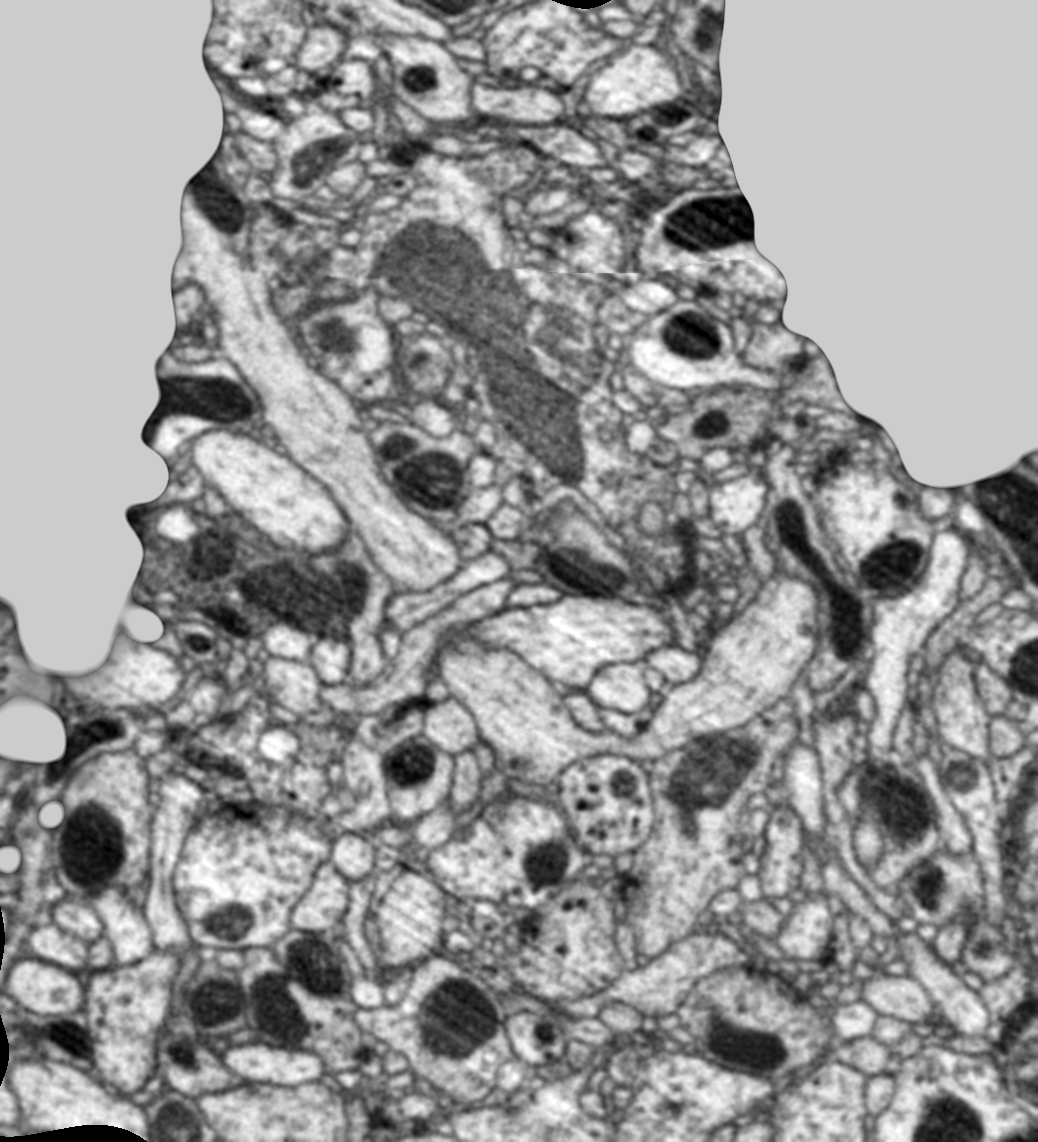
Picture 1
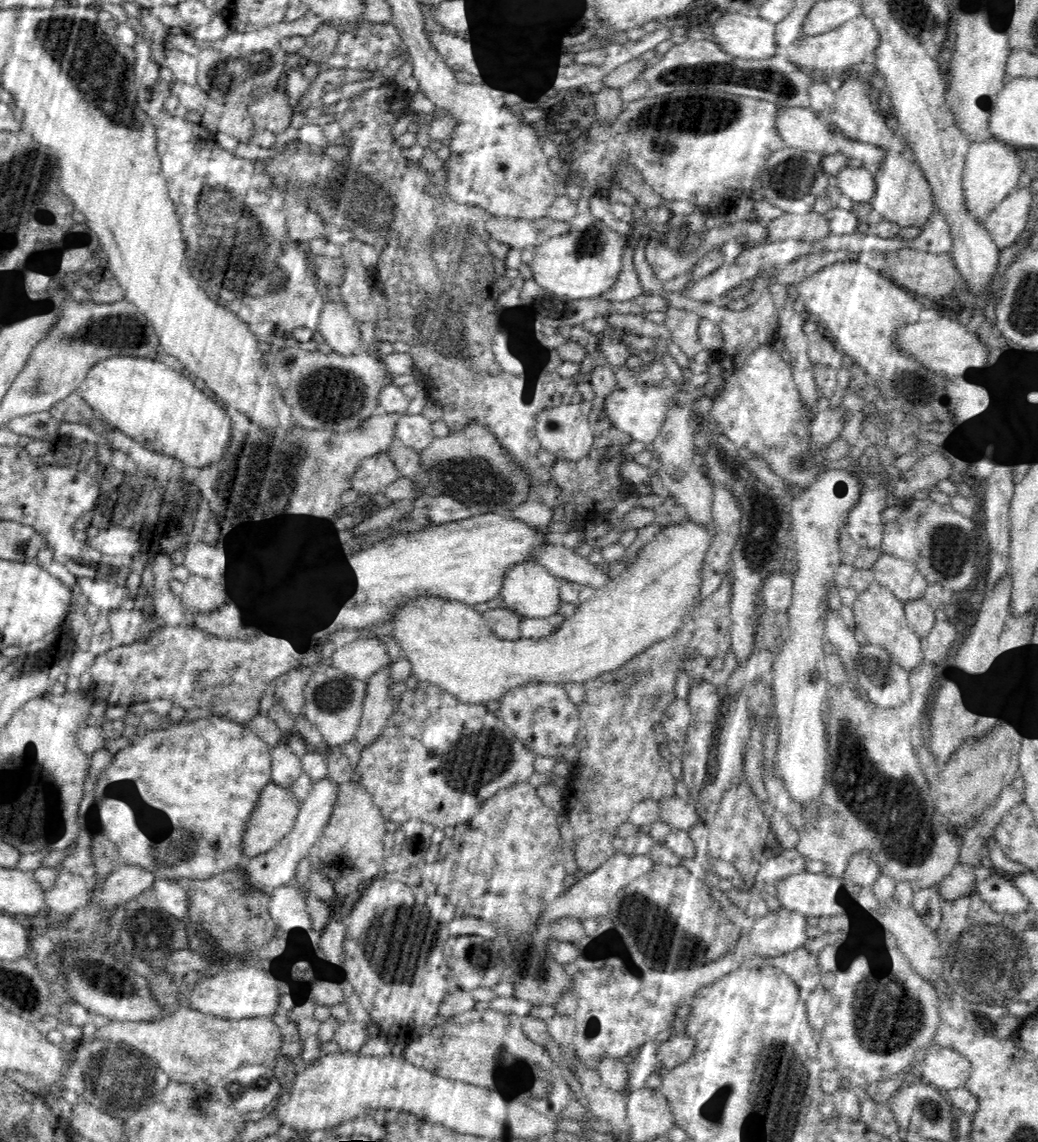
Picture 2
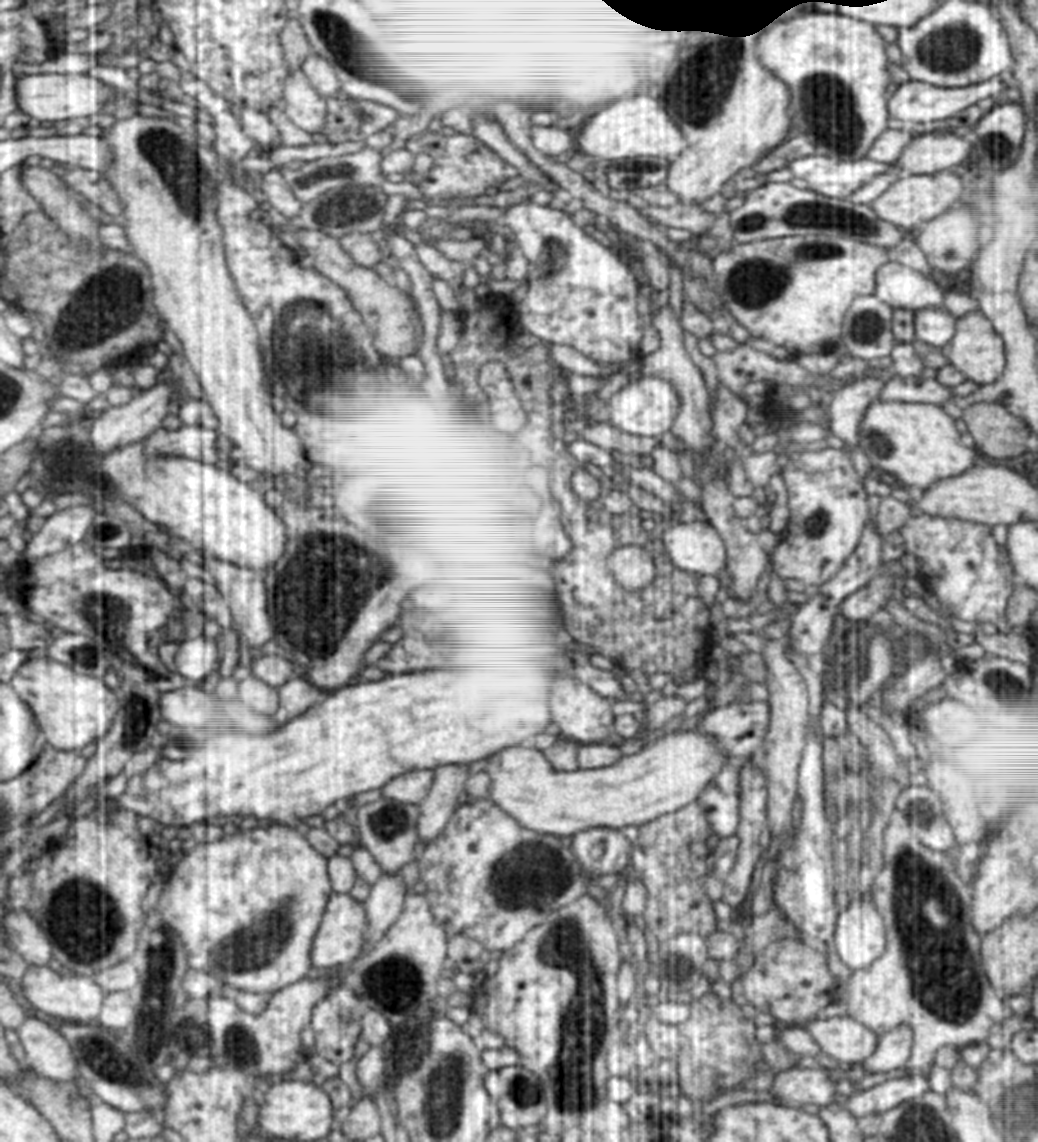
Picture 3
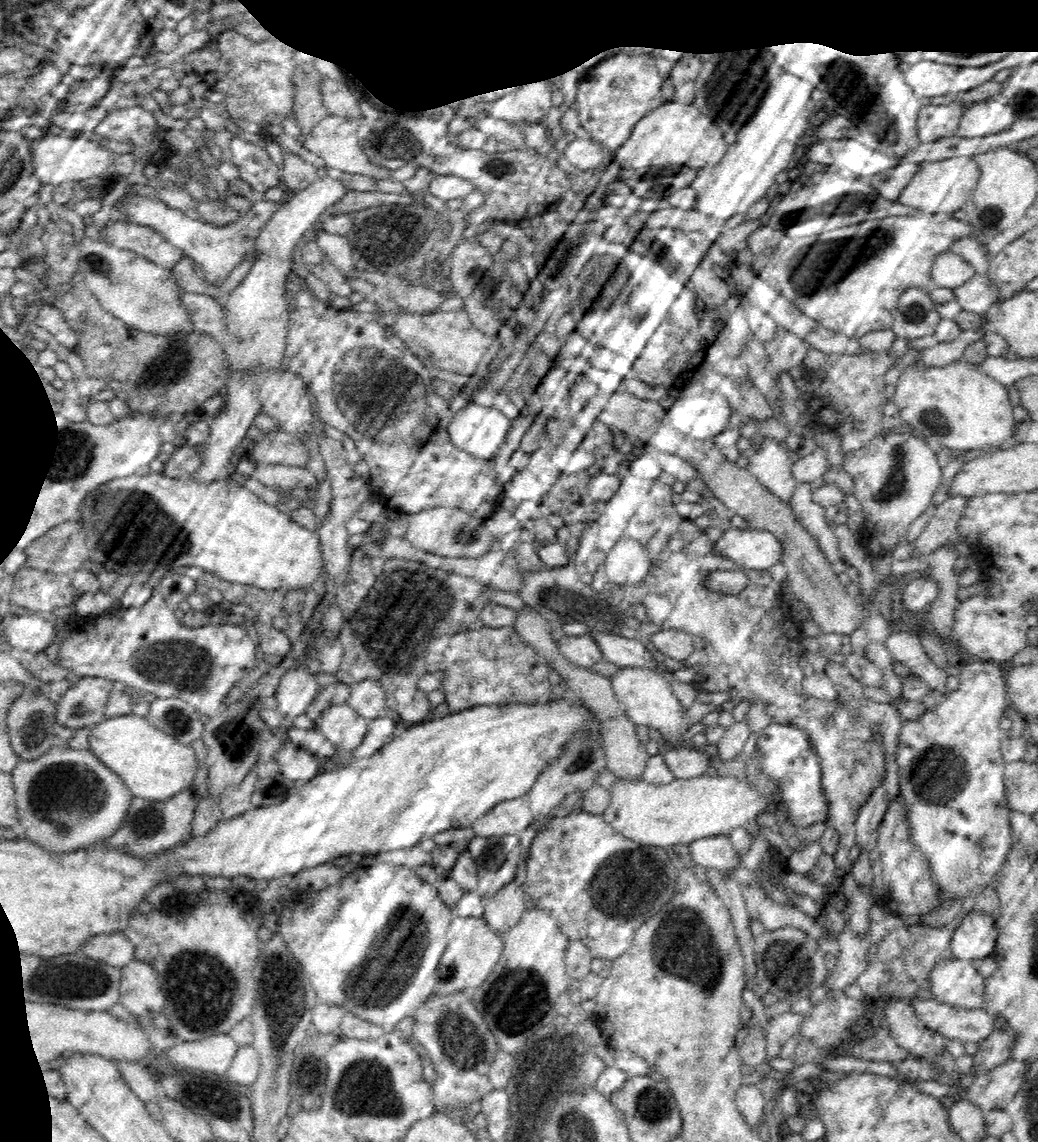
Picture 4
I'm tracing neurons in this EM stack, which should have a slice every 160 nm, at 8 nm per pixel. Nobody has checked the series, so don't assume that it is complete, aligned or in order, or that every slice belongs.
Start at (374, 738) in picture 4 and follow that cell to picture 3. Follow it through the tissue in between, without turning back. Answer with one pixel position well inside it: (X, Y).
(298, 696)

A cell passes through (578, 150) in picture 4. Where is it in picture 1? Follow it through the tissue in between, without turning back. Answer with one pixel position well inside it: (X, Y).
(530, 106)

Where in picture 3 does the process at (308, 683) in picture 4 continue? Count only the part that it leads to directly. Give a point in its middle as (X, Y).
(194, 661)

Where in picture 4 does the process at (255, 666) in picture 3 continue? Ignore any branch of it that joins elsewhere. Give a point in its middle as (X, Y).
(367, 698)

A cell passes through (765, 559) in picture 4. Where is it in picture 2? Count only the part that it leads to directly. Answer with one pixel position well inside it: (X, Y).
(641, 412)

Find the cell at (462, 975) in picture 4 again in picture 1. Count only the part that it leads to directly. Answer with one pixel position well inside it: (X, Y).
(322, 910)

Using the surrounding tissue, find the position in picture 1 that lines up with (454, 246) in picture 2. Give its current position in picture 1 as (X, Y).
(547, 326)

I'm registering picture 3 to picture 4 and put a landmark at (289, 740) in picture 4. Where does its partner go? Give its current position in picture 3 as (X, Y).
(193, 691)

